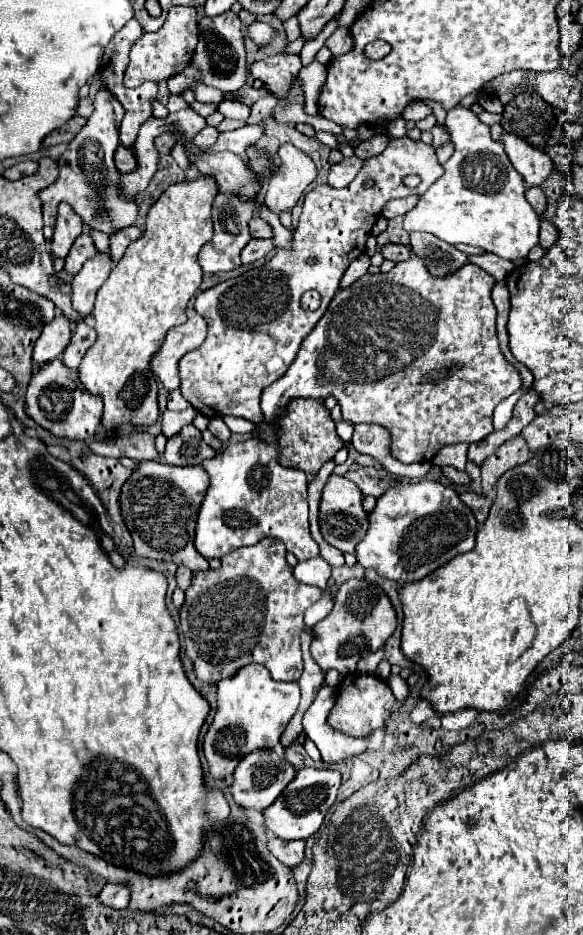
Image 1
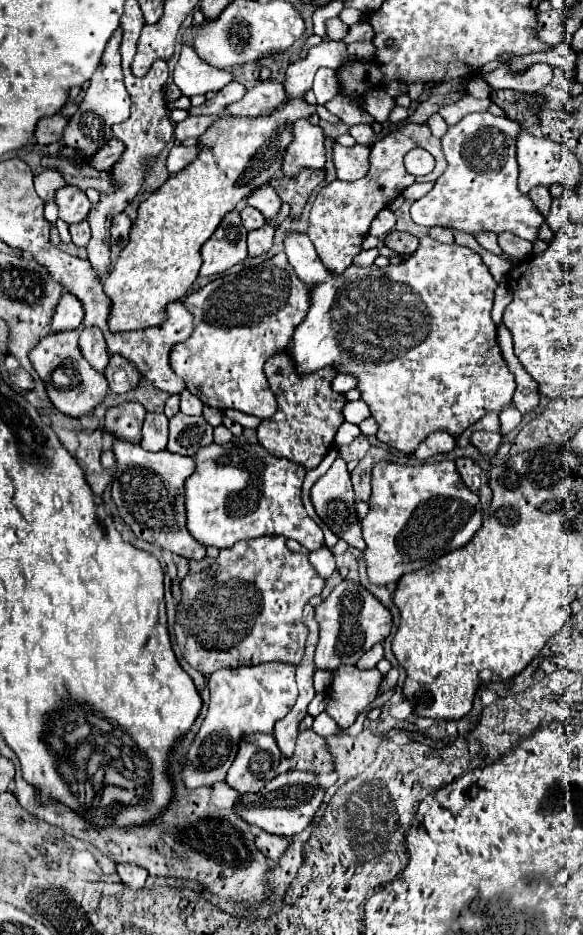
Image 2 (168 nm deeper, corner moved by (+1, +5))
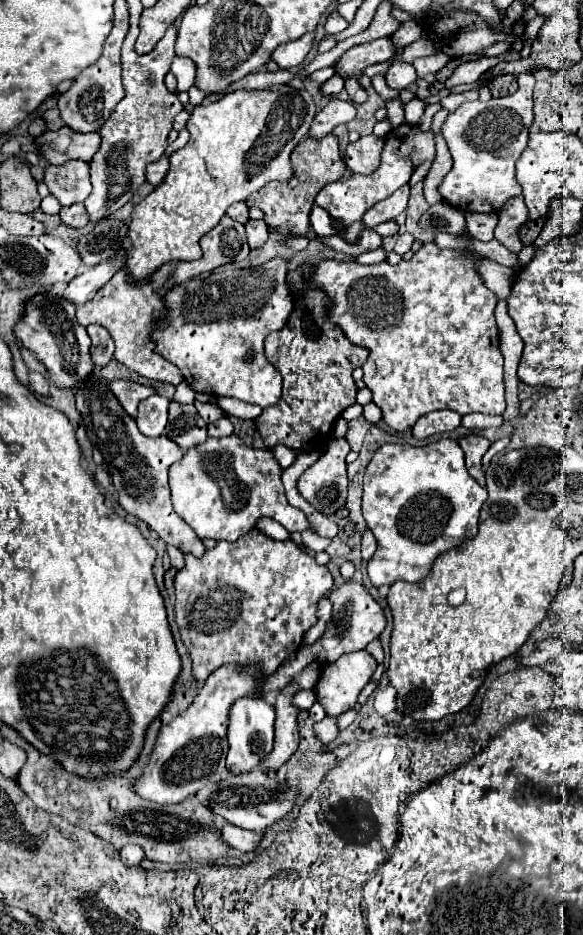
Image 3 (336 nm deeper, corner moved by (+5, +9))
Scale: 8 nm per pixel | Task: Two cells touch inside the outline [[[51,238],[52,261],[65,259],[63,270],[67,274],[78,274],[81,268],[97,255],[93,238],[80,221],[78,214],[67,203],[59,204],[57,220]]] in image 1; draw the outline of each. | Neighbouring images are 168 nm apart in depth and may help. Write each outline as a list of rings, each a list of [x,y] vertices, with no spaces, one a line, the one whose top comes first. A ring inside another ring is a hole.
[[[67,203],[59,204],[53,238],[51,238],[52,261],[66,258],[76,238],[86,232],[84,223],[80,221],[80,217],[71,206]]]
[[[89,232],[80,234],[76,238],[75,243],[73,243],[71,250],[69,250],[69,254],[64,258],[65,267],[63,270],[67,274],[78,274],[87,261],[90,261],[97,255],[98,250],[95,247],[95,243]]]

